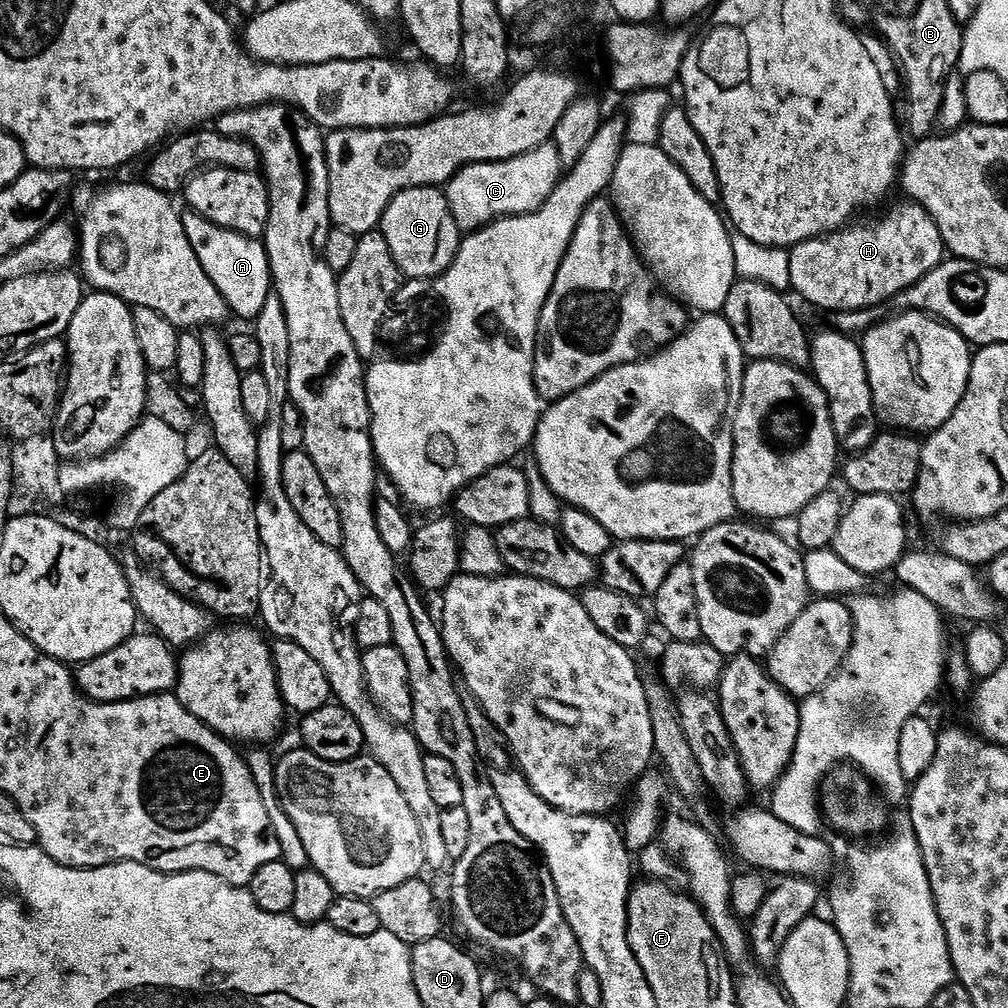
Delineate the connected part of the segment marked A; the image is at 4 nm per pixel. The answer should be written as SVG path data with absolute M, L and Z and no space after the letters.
M191 210L185 211L183 217L186 238L190 238L190 246L194 246L194 254L198 254L202 270L206 270L210 282L214 282L222 298L226 298L229 311L248 322L255 321L256 316L262 314L262 306L266 306L266 298L274 292L272 271L263 243L259 239L214 226Z

